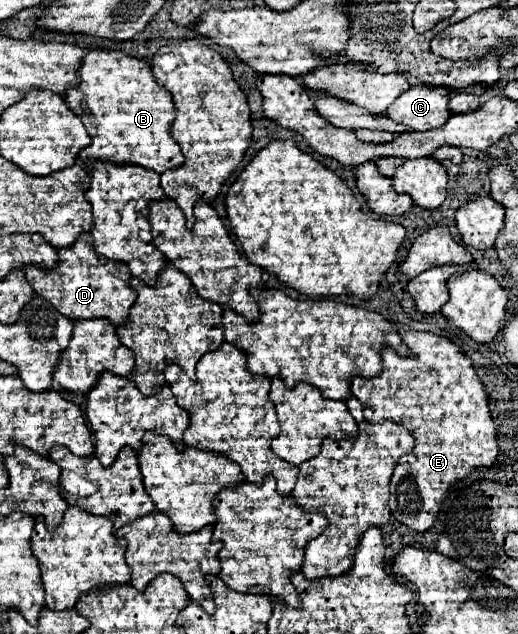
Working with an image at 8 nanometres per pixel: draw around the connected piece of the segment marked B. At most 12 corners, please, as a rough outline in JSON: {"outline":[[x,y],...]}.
{"outline":[[90,50],[66,104],[84,164],[184,162],[172,96],[144,60]]}

